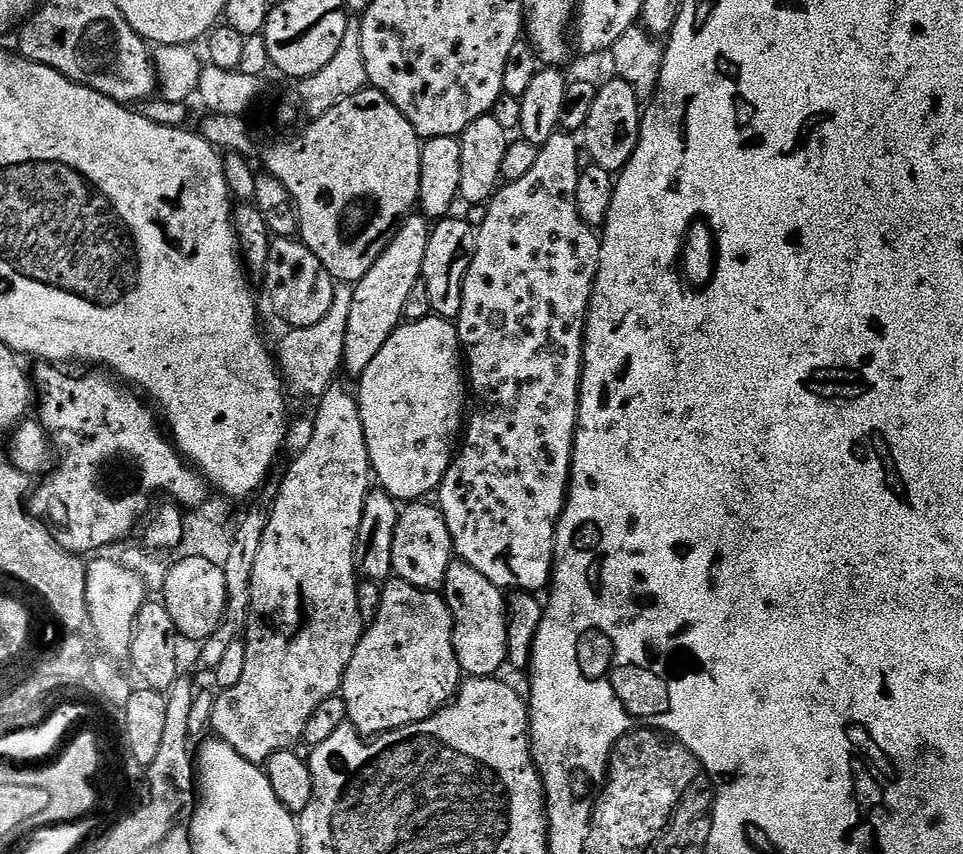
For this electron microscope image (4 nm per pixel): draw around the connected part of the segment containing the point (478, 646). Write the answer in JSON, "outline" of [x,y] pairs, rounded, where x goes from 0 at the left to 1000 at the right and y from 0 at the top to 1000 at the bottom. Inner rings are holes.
{"outline":[[[474,653],[462,670],[459,697],[469,720],[469,755],[479,788],[514,793],[526,774],[526,712],[524,694],[496,667]]]}

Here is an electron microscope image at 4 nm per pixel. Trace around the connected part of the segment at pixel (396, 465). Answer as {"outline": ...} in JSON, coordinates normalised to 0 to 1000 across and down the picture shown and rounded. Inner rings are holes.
{"outline":[[[452,368],[434,376],[416,378],[388,415],[388,424],[372,441],[372,481],[378,500],[385,556],[396,573],[412,588],[432,588],[443,576],[452,577],[465,544],[484,492],[484,436],[480,430],[480,409],[476,384],[470,376]]]}

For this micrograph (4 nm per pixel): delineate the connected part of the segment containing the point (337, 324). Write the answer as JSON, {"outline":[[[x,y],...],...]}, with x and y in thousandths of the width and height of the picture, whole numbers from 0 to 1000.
{"outline":[[[350,331],[347,338],[346,361],[332,377],[322,383],[302,385],[287,409],[288,432],[291,437],[292,450],[296,463],[300,466],[316,466],[326,463],[330,466],[346,451],[349,433],[352,434],[356,425],[358,410],[359,377],[362,376],[363,355],[367,352],[367,336],[362,331]]]}

